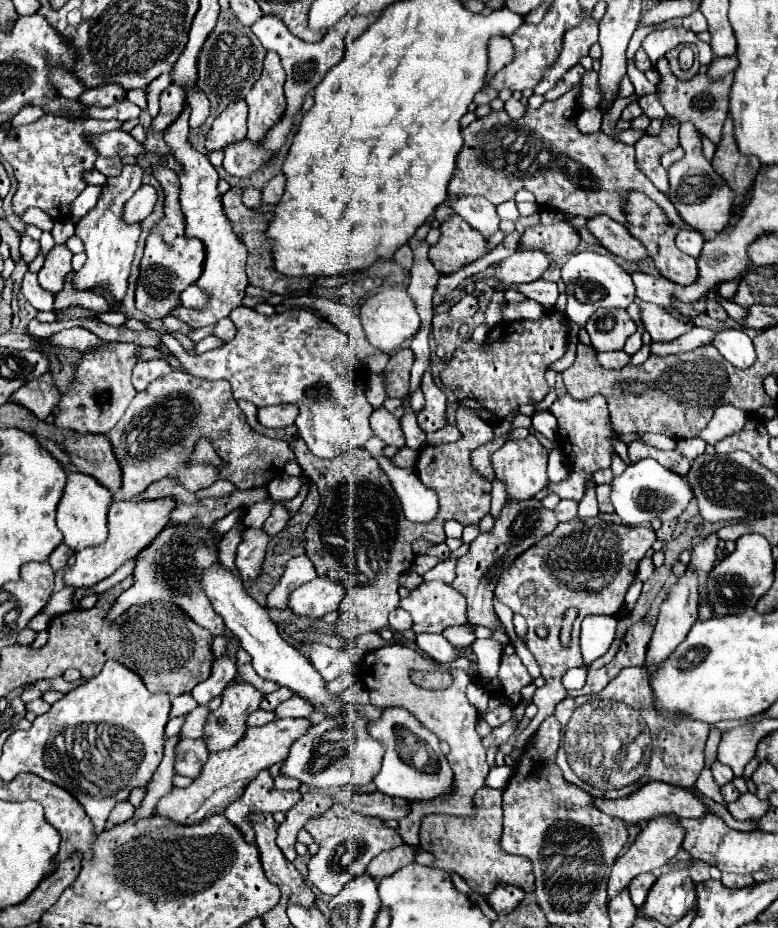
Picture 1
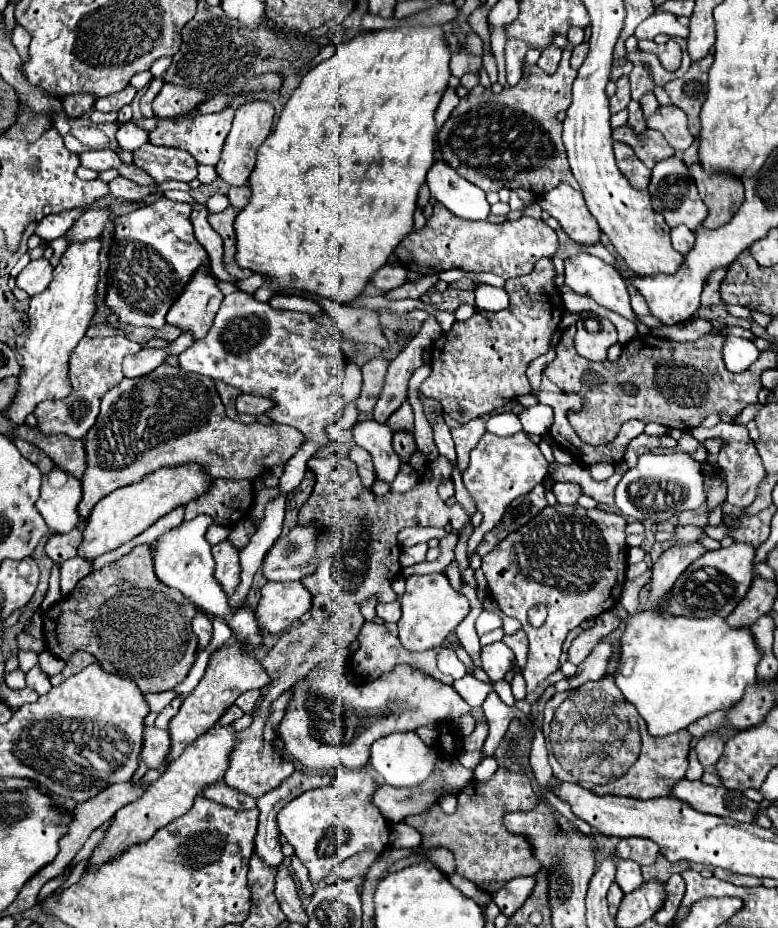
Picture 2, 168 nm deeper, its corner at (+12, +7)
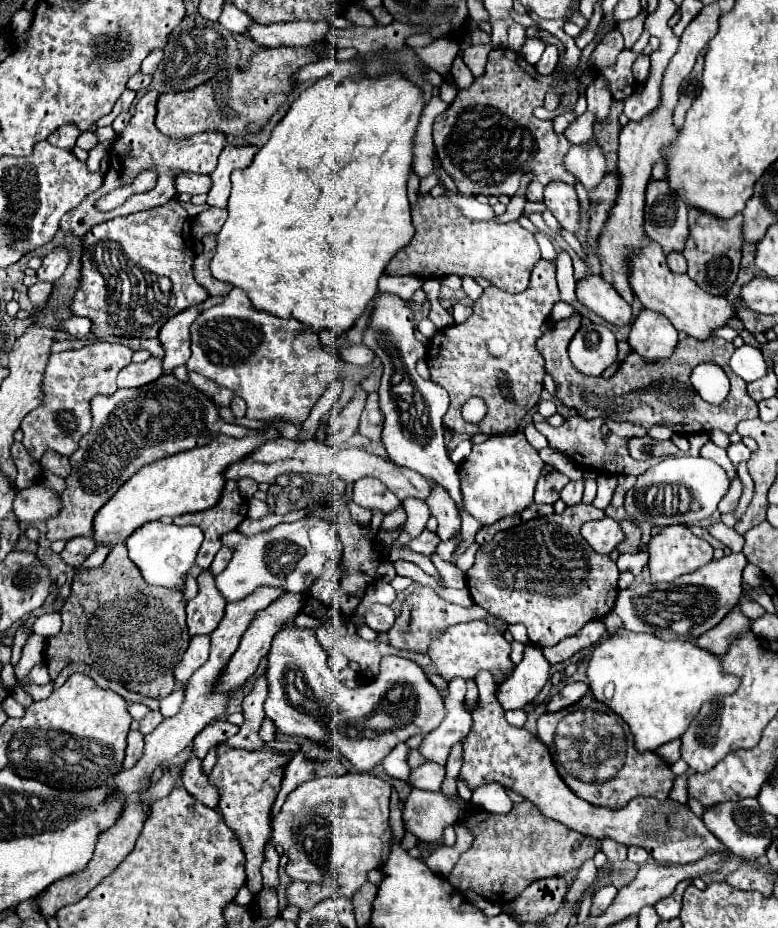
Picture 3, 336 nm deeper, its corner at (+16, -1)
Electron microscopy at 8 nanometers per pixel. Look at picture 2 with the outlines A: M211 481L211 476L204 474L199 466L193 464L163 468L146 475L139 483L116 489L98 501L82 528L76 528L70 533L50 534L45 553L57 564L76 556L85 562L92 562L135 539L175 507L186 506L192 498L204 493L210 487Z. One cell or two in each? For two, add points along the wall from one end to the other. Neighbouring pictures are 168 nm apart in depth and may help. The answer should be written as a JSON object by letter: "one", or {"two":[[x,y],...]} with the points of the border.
{"A":{"two":[[82,528],[80,530],[80,541],[76,549],[77,555]]}}

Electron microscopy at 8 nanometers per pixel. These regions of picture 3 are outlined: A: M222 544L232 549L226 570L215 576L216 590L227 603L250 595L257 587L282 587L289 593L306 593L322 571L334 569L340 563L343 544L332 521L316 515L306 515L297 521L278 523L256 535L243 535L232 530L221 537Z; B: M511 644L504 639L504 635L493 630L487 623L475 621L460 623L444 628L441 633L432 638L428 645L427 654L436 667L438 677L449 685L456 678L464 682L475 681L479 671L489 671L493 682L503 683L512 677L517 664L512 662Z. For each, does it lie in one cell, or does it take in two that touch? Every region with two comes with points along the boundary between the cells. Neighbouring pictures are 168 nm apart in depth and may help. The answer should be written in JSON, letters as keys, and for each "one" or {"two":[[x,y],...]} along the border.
{"A":"one","B":"one"}

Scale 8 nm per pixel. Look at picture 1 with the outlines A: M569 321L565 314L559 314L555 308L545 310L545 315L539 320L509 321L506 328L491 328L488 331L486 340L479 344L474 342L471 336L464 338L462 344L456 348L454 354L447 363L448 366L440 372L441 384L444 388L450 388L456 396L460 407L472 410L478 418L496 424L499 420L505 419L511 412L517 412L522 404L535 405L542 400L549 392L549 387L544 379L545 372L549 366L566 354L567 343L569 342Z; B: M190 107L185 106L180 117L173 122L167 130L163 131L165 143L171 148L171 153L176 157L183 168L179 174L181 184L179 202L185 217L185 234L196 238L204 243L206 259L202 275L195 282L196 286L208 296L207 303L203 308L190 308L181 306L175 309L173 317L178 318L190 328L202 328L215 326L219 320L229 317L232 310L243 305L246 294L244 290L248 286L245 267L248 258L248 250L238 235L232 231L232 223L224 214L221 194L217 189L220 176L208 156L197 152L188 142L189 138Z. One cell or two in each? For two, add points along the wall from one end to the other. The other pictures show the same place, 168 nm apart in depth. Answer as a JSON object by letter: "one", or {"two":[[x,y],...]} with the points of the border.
{"A":"one","B":"one"}

